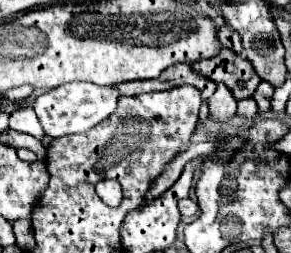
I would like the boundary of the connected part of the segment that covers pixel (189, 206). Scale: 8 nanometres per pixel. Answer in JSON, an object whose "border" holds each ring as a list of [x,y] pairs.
{"border":[[[185,198],[178,202],[178,209],[182,216],[191,217],[197,213],[199,206],[195,201]]]}

